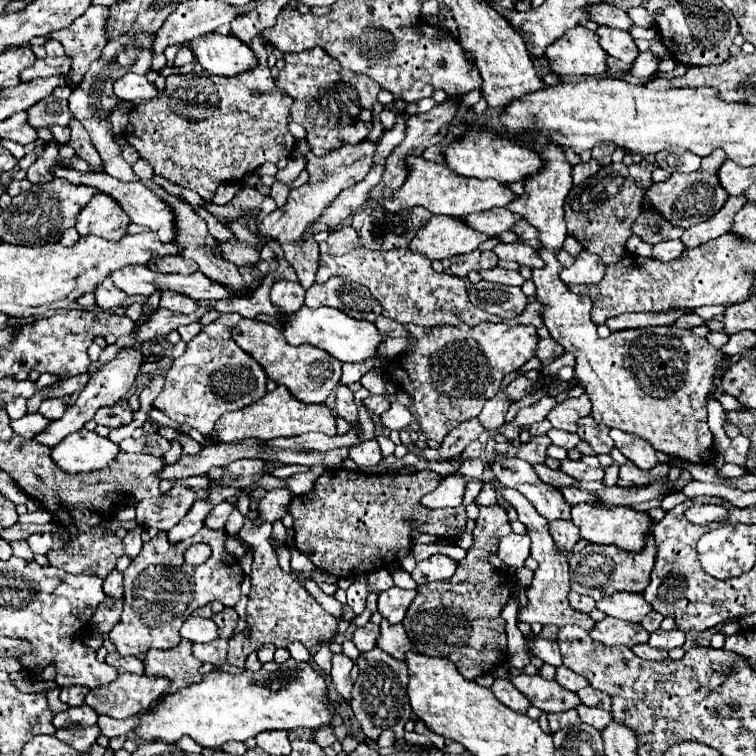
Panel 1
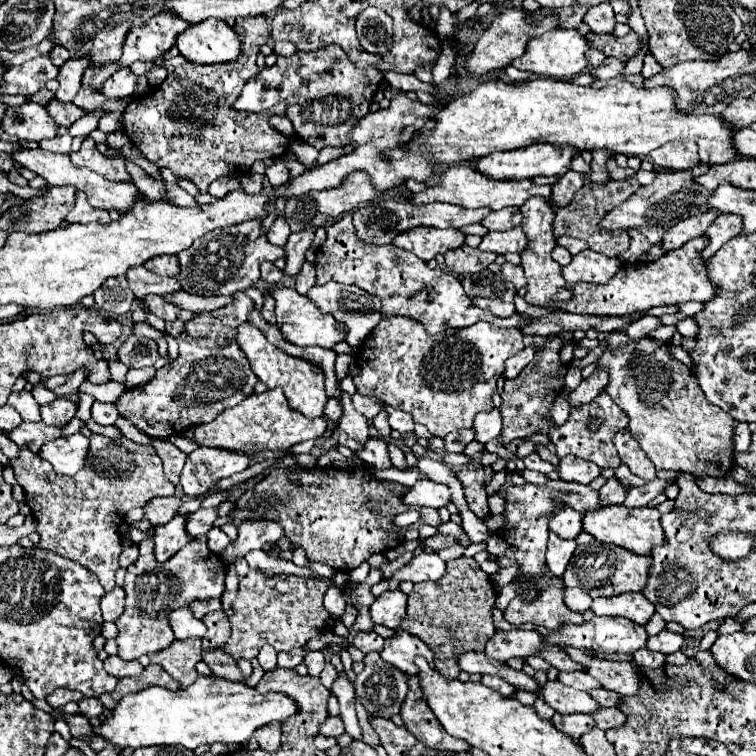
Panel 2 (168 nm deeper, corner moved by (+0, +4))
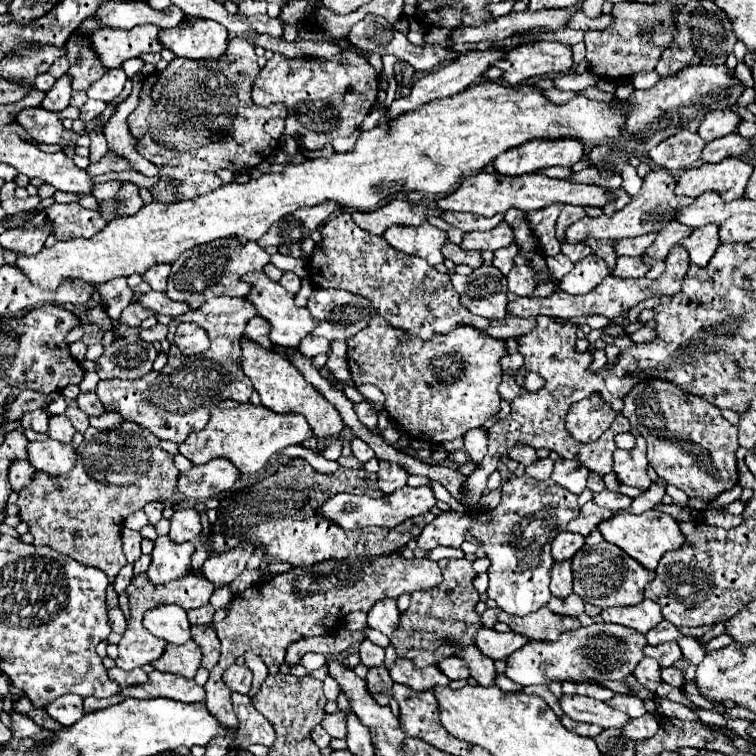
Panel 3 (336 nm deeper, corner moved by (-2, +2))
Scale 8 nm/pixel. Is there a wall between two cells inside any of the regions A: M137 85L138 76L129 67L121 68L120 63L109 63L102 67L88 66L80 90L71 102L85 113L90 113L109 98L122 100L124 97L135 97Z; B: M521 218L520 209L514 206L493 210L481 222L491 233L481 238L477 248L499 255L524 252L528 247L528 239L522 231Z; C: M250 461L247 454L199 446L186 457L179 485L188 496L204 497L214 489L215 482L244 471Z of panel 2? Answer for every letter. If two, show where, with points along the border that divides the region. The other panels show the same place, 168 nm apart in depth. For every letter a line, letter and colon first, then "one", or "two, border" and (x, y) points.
A: two, border (121, 68), (116, 70), (101, 85), (101, 91), (108, 98)
B: two, border (520, 226), (513, 226), (509, 230), (491, 232)
C: one

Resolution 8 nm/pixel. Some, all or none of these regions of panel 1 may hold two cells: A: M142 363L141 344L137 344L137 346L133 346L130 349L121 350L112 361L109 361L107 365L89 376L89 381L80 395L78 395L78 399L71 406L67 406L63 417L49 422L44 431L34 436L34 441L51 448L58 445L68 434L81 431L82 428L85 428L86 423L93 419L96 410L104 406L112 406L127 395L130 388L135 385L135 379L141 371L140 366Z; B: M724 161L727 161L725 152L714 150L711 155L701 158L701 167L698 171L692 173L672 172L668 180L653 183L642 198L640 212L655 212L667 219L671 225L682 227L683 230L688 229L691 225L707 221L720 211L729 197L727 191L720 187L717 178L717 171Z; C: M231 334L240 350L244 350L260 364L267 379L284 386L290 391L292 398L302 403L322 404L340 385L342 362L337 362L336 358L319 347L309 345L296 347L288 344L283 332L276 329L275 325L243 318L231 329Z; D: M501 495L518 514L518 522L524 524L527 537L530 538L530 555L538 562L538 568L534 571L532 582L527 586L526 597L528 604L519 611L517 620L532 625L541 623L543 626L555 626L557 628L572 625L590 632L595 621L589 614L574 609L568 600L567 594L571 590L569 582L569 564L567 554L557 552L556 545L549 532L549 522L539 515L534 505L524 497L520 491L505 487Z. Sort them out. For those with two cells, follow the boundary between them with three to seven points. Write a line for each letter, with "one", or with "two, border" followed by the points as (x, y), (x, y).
A: one
B: one
C: one
D: one

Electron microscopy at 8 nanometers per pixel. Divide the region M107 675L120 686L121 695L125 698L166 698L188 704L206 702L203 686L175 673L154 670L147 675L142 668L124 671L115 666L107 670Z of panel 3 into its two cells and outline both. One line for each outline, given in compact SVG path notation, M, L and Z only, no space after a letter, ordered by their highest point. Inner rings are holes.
M118 666L108 669L107 675L110 680L115 681L115 683L117 683L121 689L142 685L149 677L149 675L147 675L142 668L124 671L124 669L120 669Z
M154 670L142 685L121 689L121 695L125 698L157 699L166 698L181 703L206 702L206 692L192 679L177 676L175 673L167 673Z

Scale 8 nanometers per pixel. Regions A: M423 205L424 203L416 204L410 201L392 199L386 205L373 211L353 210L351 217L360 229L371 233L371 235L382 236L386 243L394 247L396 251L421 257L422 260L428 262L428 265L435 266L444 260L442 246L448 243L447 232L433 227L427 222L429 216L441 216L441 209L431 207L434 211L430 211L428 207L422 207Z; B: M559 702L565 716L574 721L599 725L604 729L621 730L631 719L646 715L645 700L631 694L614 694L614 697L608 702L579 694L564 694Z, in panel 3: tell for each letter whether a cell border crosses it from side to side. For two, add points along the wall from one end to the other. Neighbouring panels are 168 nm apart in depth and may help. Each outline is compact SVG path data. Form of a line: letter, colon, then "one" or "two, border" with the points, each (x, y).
A: two, border (426, 222), (415, 225), (394, 224), (380, 235)
B: two, border (606, 703), (625, 712), (631, 718)

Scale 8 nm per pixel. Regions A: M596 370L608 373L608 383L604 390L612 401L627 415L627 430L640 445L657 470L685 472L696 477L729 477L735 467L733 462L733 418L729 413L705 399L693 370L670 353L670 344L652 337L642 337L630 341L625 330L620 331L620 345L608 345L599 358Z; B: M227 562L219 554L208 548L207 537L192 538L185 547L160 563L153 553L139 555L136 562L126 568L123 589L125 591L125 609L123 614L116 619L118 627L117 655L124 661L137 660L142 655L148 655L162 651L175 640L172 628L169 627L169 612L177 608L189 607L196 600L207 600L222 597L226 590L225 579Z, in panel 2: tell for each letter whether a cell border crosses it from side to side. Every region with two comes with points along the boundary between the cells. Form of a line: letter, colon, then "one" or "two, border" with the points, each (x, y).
A: one
B: one

